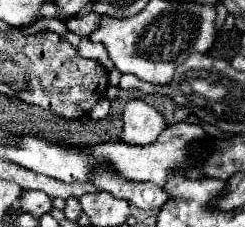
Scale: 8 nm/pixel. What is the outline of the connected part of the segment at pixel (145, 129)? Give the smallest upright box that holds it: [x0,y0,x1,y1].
[123,98,165,144]

